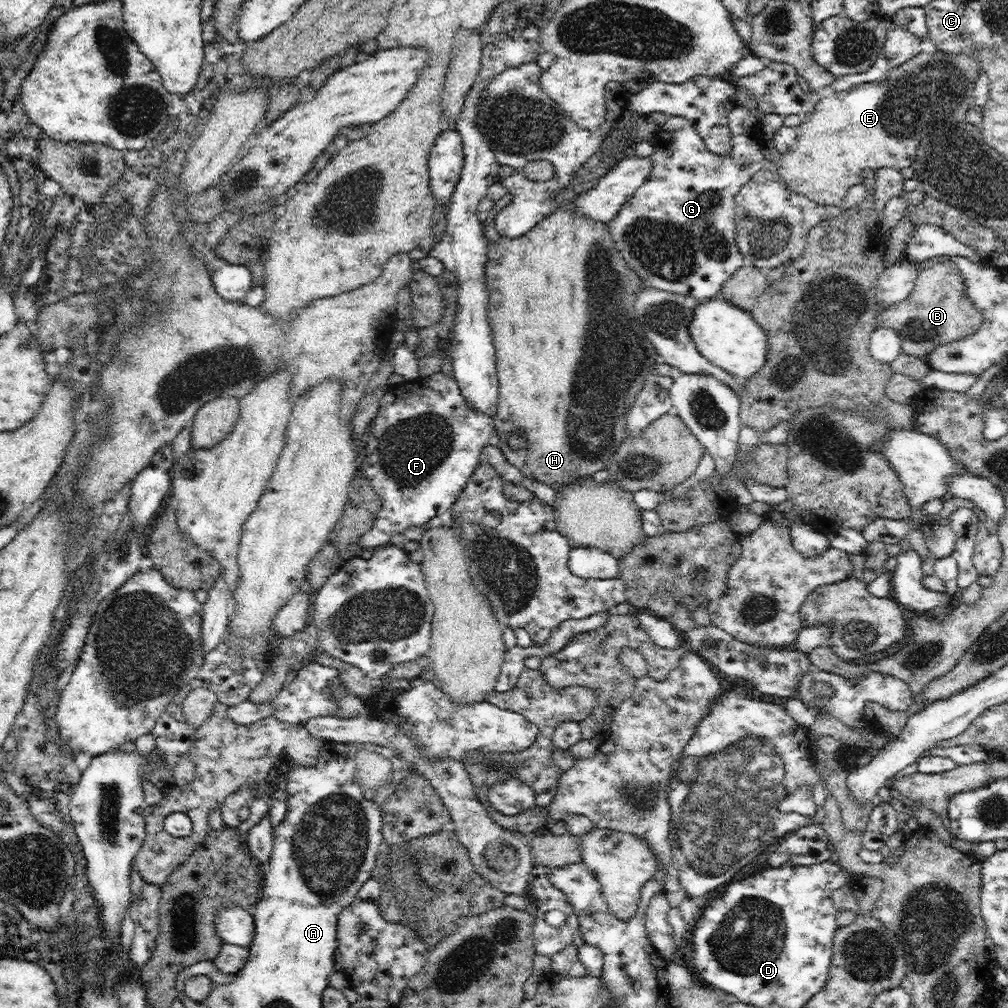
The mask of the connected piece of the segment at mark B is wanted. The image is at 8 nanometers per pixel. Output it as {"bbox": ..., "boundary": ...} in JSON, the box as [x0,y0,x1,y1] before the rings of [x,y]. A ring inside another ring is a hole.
{"bbox":[879,258,982,358],"boundary":[[[951,258],[936,264],[926,264],[926,268],[919,272],[908,299],[880,311],[879,326],[898,333],[904,354],[926,358],[934,348],[962,340],[976,332],[982,326],[982,315],[968,299],[962,273]]]}

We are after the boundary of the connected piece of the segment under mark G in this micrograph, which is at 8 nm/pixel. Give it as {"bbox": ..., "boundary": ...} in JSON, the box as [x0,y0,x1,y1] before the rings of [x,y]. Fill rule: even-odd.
{"bbox":[609,104,769,301],"boundary":[[[738,104],[729,114],[732,150],[726,156],[708,151],[703,138],[683,116],[668,116],[652,140],[653,160],[648,178],[622,205],[609,229],[617,252],[647,286],[682,296],[706,301],[721,291],[722,285],[733,272],[746,263],[735,241],[735,198],[739,190],[756,172],[769,166],[762,154],[763,130],[759,111]]]}

